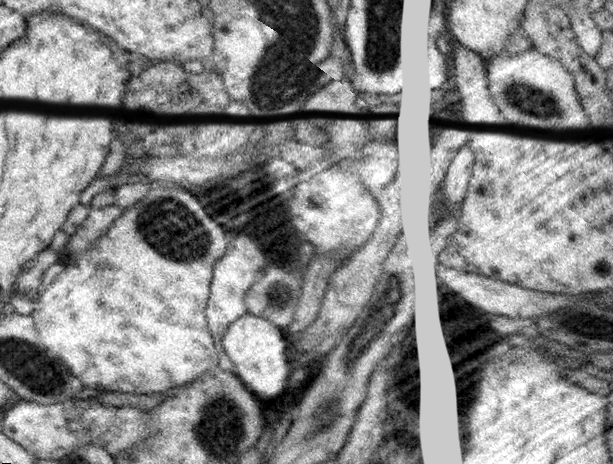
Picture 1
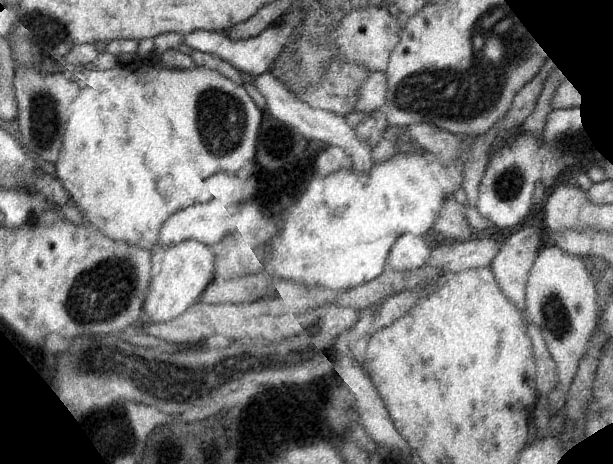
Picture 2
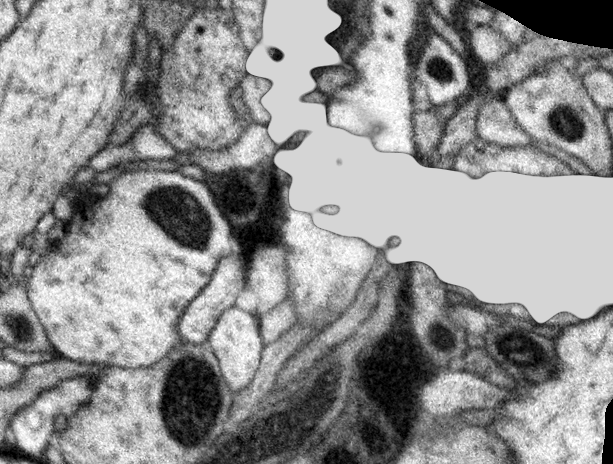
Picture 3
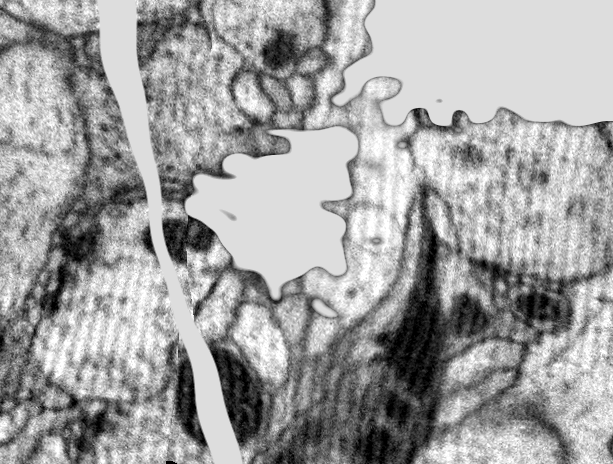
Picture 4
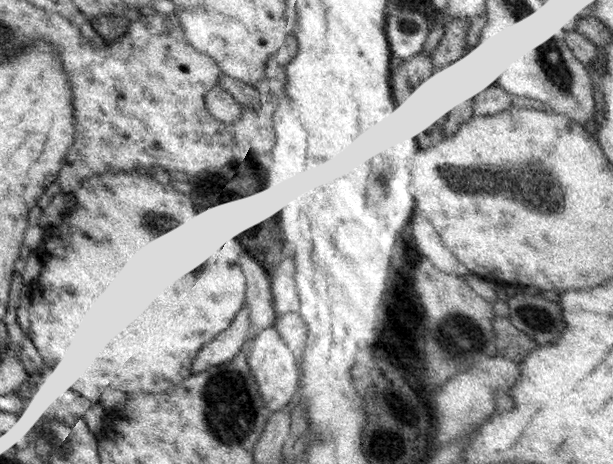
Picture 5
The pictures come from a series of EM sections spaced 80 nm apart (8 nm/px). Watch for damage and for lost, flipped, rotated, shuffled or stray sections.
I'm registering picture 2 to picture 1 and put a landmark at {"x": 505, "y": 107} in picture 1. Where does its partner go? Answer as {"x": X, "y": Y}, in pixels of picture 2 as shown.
{"x": 528, "y": 290}

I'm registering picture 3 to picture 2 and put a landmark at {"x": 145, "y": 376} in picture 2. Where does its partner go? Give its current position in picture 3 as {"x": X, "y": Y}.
{"x": 276, "y": 438}

